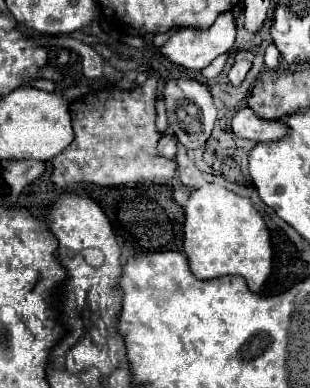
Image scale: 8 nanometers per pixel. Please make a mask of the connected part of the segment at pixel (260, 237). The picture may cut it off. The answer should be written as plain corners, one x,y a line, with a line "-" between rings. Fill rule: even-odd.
215,183
193,191
185,203
183,251
187,253
191,273
203,281
223,275
239,275
247,281
251,291
259,292
271,273
273,251
261,215
249,199
237,197

